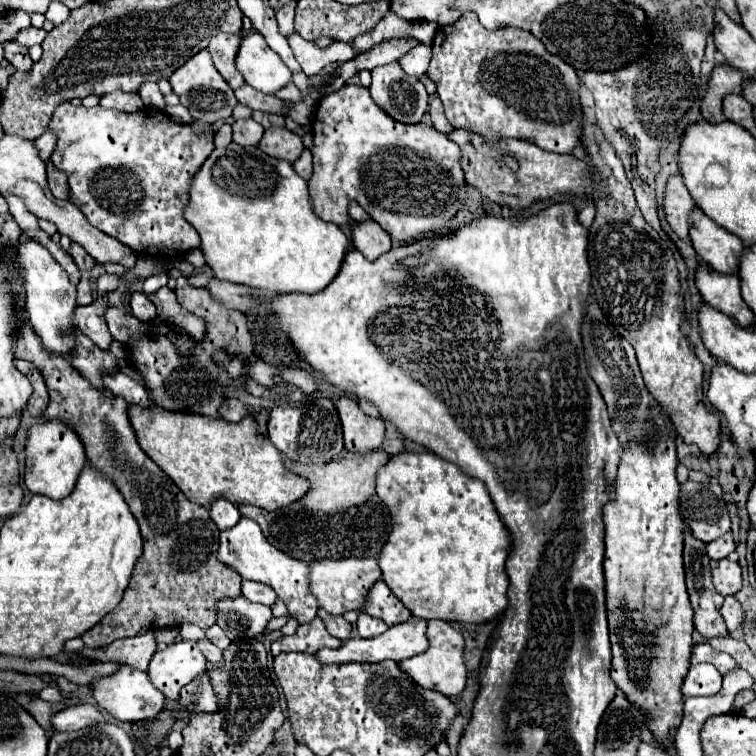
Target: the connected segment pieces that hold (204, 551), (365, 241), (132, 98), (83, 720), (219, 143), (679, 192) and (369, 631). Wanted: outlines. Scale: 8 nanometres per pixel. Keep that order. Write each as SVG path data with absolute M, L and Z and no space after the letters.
M28 322L20 324L18 336L16 358L32 360L44 374L50 392L50 404L42 418L58 418L72 424L86 448L88 460L116 480L116 486L140 524L144 540L144 554L134 568L122 602L92 630L82 634L84 644L96 648L118 638L136 636L140 630L156 630L164 626L178 628L184 622L192 622L202 630L208 630L216 622L216 602L242 594L240 574L218 560L220 530L208 516L208 510L192 504L170 476L144 454L128 420L128 404L124 404L122 398L102 394L64 358L48 354L40 346L38 336Z
M374 220L356 224L352 228L352 242L368 260L376 260L392 248L392 238Z
M112 92L112 94L104 94L100 98L100 106L102 108L116 108L120 112L136 112L140 108L144 108L142 100L138 94L128 94L128 92Z
M76 704L76 706L68 706L64 710L60 710L54 718L52 718L52 726L58 732L68 732L68 730L82 730L88 728L92 724L98 722L106 722L104 712L94 706L94 704Z
M224 124L216 134L214 134L214 146L216 148L226 148L232 142L232 128L230 124Z
M680 174L670 176L666 184L666 196L664 196L664 212L670 228L680 236L690 236L690 214L696 208L690 192L684 186L684 178Z
M360 612L356 628L358 628L358 632L360 632L362 638L374 638L374 636L380 636L380 634L384 634L388 630L388 626L382 620L372 618L366 612Z

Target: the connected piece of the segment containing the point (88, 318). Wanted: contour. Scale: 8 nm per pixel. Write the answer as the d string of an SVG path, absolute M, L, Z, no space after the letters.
M96 300L88 306L78 306L74 312L74 324L76 328L86 334L94 344L98 344L102 350L108 350L112 342L112 334L106 328L104 310L108 308L106 300Z

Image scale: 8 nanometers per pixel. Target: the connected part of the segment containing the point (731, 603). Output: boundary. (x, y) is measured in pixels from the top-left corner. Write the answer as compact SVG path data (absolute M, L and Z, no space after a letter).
M726 596L722 608L720 608L720 614L726 622L726 628L728 632L734 632L734 630L740 630L742 628L742 622L744 622L744 608L742 604L734 598L734 596Z

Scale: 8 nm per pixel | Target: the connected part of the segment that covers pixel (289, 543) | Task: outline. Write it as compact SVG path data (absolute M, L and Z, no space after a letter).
M372 450L364 456L352 456L340 452L326 464L296 464L284 458L288 468L310 480L310 492L280 510L266 512L256 506L238 506L240 514L260 524L266 540L292 558L300 558L306 564L314 564L322 558L342 560L350 556L378 556L390 534L388 508L376 494L376 472L390 460L386 450Z

